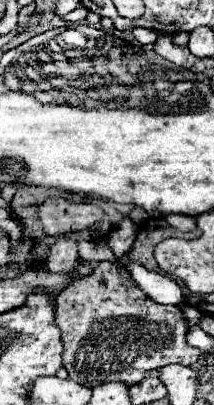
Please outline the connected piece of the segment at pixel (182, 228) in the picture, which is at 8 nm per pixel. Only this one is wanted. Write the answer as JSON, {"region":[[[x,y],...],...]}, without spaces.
{"region":[[[171,214],[167,216],[167,222],[179,232],[191,232],[197,226],[197,218],[185,216],[185,214]]]}

